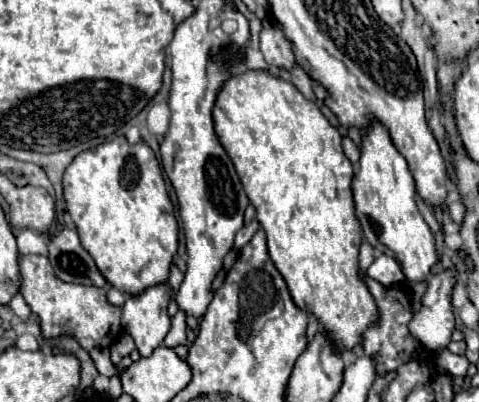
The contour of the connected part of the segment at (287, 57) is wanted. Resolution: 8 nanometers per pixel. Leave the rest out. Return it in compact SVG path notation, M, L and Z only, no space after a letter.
M261 20L263 30L259 34L261 38L261 52L263 58L269 66L279 66L285 70L297 68L299 62L295 58L295 50L293 44L287 40L287 36L283 34L283 30L279 28L279 24L275 20Z

